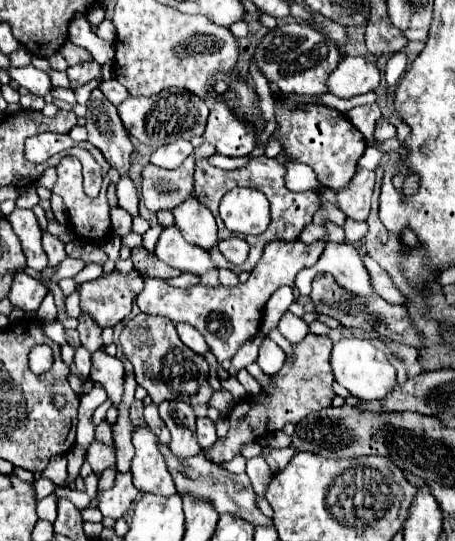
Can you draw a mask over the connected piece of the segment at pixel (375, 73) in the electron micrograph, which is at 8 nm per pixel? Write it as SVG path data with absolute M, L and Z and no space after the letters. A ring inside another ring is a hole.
M345 56L327 80L329 90L339 98L373 92L379 86L379 70L363 56Z

